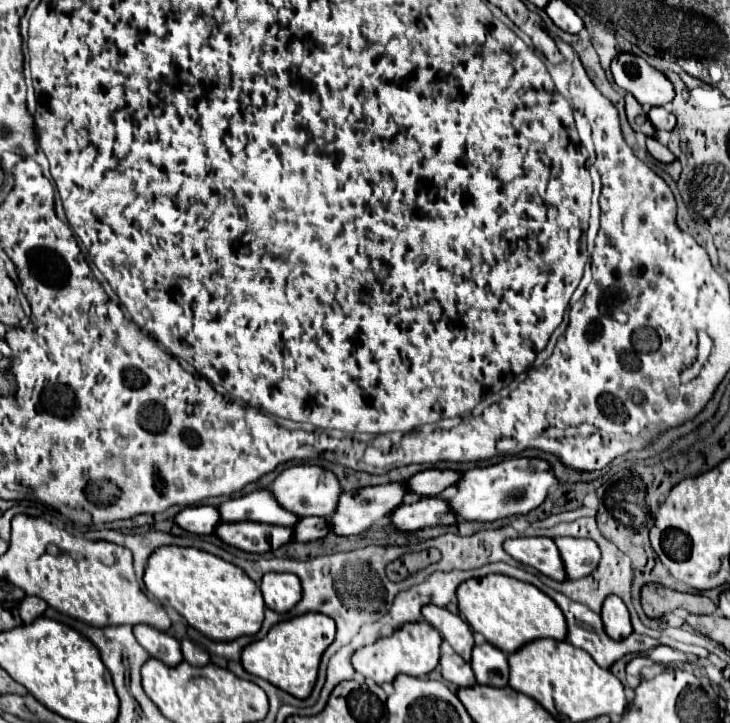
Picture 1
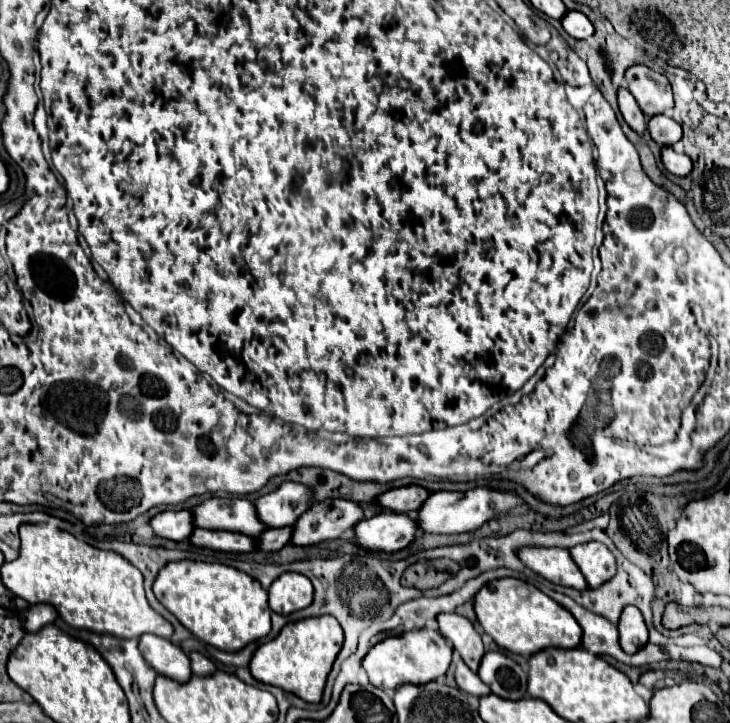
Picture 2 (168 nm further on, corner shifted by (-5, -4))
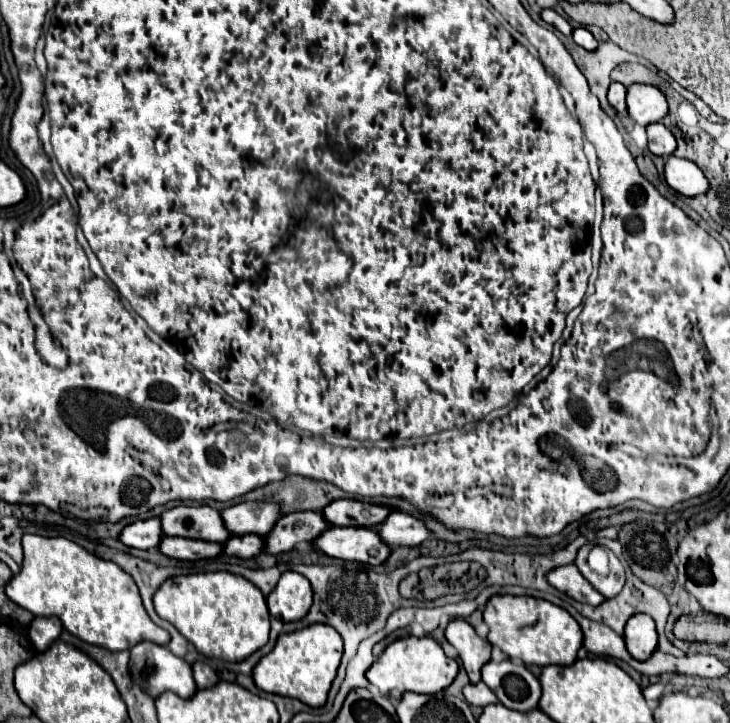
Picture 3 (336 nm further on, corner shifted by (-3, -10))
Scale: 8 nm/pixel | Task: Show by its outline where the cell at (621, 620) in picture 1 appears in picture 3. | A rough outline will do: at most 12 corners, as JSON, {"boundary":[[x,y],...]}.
{"boundary":[[633,615],[625,643],[633,659],[645,661],[657,649],[649,615]]}

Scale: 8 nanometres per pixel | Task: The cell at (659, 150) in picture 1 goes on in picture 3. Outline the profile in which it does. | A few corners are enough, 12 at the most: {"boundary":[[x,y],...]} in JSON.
{"boundary":[[673,155],[665,181],[683,197],[709,191],[709,181],[693,161]]}

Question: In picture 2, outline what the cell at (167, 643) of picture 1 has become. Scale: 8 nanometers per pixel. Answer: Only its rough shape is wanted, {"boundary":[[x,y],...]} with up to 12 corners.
{"boundary":[[141,635],[139,649],[159,673],[179,683],[191,677],[179,645]]}

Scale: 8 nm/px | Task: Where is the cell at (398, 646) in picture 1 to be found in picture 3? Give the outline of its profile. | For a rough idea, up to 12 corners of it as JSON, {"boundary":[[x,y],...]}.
{"boundary":[[433,637],[387,645],[367,671],[385,697],[439,693],[459,673]]}

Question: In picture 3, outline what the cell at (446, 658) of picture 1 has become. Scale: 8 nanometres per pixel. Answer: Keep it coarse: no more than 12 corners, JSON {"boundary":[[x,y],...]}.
{"boundary":[[469,683],[463,695],[469,705],[487,707],[497,697],[485,683]]}

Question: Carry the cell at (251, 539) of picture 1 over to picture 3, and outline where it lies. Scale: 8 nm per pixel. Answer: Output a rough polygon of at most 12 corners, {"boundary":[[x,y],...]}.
{"boundary":[[161,537],[157,551],[179,561],[217,557],[219,543]]}

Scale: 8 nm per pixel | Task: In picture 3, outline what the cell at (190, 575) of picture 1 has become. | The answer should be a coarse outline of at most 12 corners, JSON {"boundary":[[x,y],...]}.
{"boundary":[[227,571],[167,579],[155,611],[211,659],[269,641],[263,593]]}

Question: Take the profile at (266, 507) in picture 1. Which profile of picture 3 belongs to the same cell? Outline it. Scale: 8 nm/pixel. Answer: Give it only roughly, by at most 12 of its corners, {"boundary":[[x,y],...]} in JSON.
{"boundary":[[181,505],[161,513],[165,535],[223,543],[219,511]]}

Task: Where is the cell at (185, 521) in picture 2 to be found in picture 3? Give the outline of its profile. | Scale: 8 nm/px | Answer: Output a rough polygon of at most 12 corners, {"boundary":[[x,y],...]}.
{"boundary":[[159,517],[135,521],[119,541],[135,549],[153,549],[161,541]]}

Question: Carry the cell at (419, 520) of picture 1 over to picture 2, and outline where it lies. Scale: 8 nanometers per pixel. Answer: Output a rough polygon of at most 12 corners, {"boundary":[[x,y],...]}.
{"boundary":[[379,513],[355,527],[369,551],[411,545],[417,529],[407,513]]}

